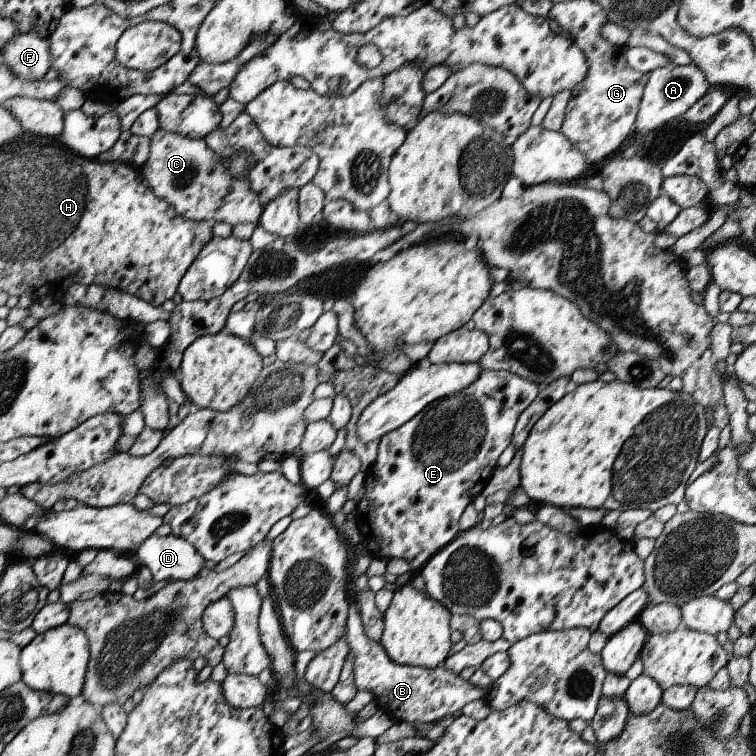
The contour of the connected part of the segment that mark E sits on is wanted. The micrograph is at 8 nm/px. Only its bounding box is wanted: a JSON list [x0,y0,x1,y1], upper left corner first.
[354,371,540,572]

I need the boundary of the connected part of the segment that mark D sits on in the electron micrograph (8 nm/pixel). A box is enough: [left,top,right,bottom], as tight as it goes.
[134,535,204,582]

